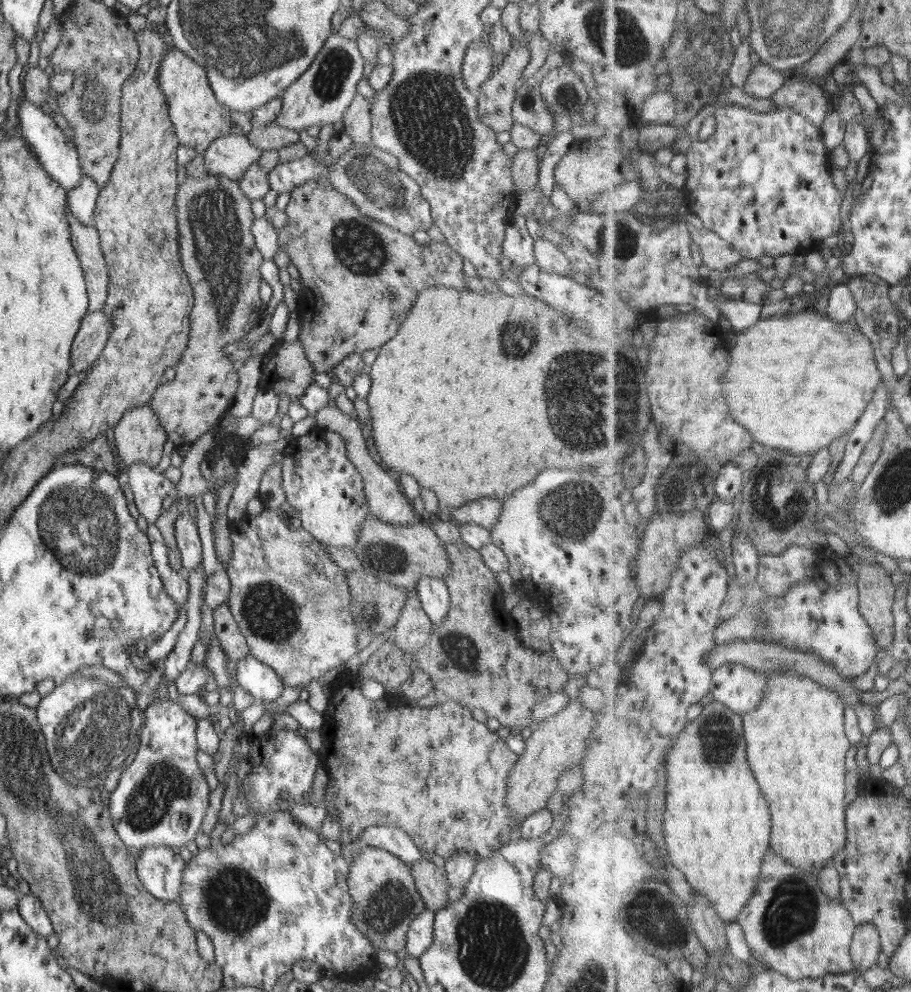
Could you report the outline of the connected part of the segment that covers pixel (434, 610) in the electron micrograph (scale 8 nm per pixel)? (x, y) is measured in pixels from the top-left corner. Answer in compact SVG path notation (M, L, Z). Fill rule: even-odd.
M424 575L420 577L416 589L424 612L430 620L431 630L434 630L440 621L444 621L450 609L450 594L446 583L438 576L426 577Z

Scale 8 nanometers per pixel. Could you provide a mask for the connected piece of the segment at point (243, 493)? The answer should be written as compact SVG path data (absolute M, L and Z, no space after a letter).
M278 439L274 444L250 448L241 459L236 472L237 484L226 510L230 522L246 516L249 500L258 494L264 471L273 464L276 452L283 452L285 448L286 443Z

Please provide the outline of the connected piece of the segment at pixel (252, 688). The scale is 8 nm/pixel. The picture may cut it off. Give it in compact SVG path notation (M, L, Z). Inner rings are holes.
M248 654L232 665L236 670L236 680L257 701L276 700L284 690L284 682L277 672L260 663L257 658Z

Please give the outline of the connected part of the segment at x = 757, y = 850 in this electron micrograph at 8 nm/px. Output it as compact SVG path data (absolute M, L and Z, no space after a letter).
M715 699L694 719L669 753L670 794L665 816L666 841L672 861L680 868L702 896L714 902L720 915L729 923L738 921L752 900L766 854L772 850L775 816L754 768L748 760L745 716L728 704Z

